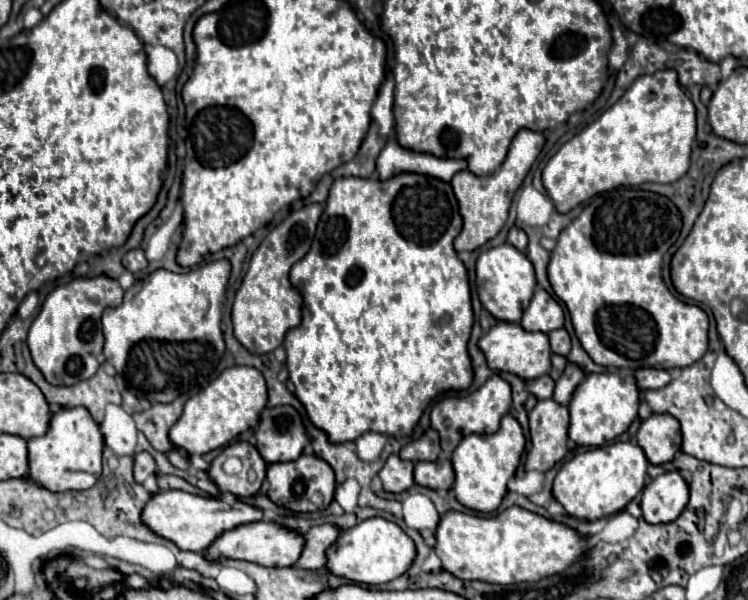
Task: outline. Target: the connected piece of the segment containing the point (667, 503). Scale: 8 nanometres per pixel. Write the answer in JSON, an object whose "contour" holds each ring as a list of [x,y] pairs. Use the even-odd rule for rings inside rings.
{"contour":[[[678,470],[664,472],[652,478],[640,498],[640,508],[644,520],[650,524],[672,522],[686,508],[688,502],[688,484]]]}

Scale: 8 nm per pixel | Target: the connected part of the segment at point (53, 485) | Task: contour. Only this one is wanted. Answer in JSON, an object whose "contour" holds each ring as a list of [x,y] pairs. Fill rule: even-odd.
{"contour":[[[84,406],[62,408],[52,416],[48,434],[28,440],[30,478],[52,492],[92,488],[102,474],[102,450],[104,438],[90,412]]]}

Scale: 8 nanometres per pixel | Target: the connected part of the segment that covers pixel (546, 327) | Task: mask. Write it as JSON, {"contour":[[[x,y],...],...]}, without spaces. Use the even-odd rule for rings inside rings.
{"contour":[[[538,286],[530,300],[530,306],[524,310],[520,324],[524,330],[540,330],[548,334],[550,330],[564,326],[564,310],[544,288]]]}

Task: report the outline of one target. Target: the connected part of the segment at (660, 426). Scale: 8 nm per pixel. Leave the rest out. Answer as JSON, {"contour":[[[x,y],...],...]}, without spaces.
{"contour":[[[652,414],[638,430],[638,444],[650,464],[666,464],[682,444],[680,422],[670,414]]]}

